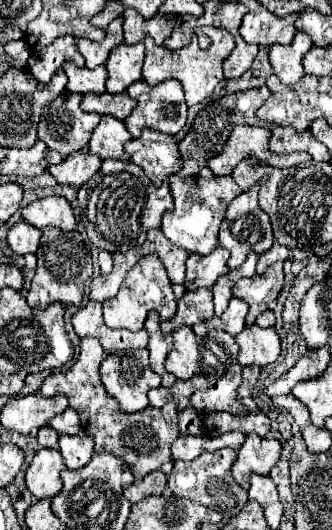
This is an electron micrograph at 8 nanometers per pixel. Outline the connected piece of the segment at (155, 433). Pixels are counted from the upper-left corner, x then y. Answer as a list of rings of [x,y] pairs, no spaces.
[[[82,338],[82,352],[76,364],[66,372],[50,374],[44,380],[40,392],[44,396],[66,394],[70,400],[70,408],[74,408],[80,416],[82,428],[96,438],[96,454],[108,452],[122,458],[130,466],[134,478],[140,482],[148,472],[158,470],[164,462],[170,460],[170,446],[180,436],[176,406],[174,402],[166,402],[162,408],[148,406],[136,414],[122,412],[116,398],[110,396],[100,382],[100,364],[104,358],[106,352],[96,338]]]

